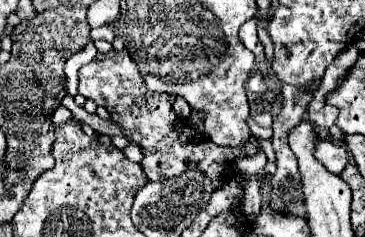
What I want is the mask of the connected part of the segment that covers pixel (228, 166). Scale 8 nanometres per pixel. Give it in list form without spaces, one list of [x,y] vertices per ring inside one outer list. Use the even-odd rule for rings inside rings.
[[[126,49],[120,51],[120,57],[98,52],[92,62],[84,65],[78,71],[78,77],[80,77],[78,93],[84,95],[86,99],[96,101],[96,105],[106,107],[110,113],[110,119],[120,129],[124,129],[124,137],[130,143],[144,149],[142,151],[144,159],[140,161],[140,165],[144,169],[144,175],[148,177],[148,181],[164,181],[164,179],[178,177],[188,169],[196,169],[212,179],[214,189],[222,189],[226,185],[226,181],[232,175],[236,175],[236,171],[232,167],[234,159],[248,157],[248,155],[252,157],[260,151],[250,141],[246,141],[244,147],[240,147],[240,149],[220,147],[220,145],[208,141],[202,133],[196,133],[190,125],[186,125],[184,119],[180,119],[174,113],[174,109],[172,109],[172,103],[176,99],[174,93],[150,91],[144,85],[142,73],[138,71],[136,63],[132,61],[132,57]],[[102,79],[118,79],[118,81],[102,81]]]

